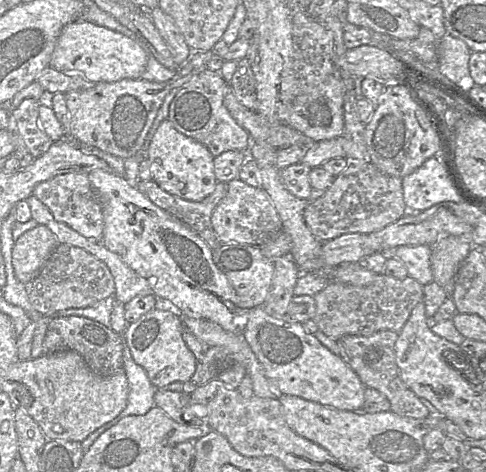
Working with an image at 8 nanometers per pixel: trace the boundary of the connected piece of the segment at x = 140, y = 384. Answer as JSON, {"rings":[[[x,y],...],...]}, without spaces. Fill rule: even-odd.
{"rings":[[[120,334],[120,336],[123,345],[124,370],[129,386],[127,404],[113,420],[96,429],[81,442],[84,453],[104,431],[122,418],[129,415],[144,415],[155,405],[154,395],[158,388],[150,381],[144,368],[134,361],[125,336],[123,334]]]}

